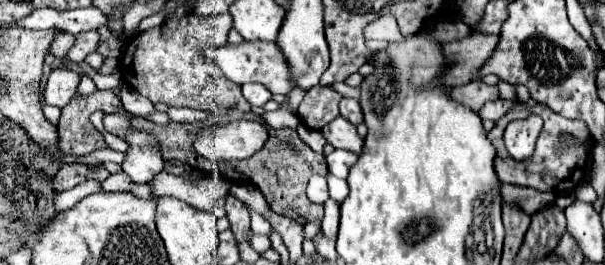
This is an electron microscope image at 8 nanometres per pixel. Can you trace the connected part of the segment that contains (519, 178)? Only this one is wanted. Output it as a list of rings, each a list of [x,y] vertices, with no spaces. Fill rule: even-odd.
[[[515,105],[515,109],[507,111],[505,117],[501,117],[497,121],[497,125],[489,131],[489,141],[495,145],[497,149],[497,159],[495,159],[495,171],[499,175],[499,179],[503,183],[511,183],[511,185],[519,185],[519,187],[533,187],[537,191],[555,191],[555,193],[567,193],[567,191],[575,191],[583,179],[585,179],[585,169],[587,169],[587,163],[589,163],[589,151],[585,147],[573,147],[573,149],[559,149],[559,139],[561,139],[561,133],[571,133],[573,137],[579,137],[579,141],[587,141],[589,135],[589,129],[583,121],[577,121],[577,119],[565,119],[557,113],[553,113],[551,109],[541,109],[541,105],[537,107],[529,107],[529,105]],[[529,115],[543,115],[545,119],[545,125],[539,133],[539,139],[537,139],[537,149],[535,149],[535,155],[529,159],[529,161],[515,161],[511,159],[511,155],[507,153],[505,145],[503,145],[503,131],[507,127],[509,121],[513,119],[527,119]]]

